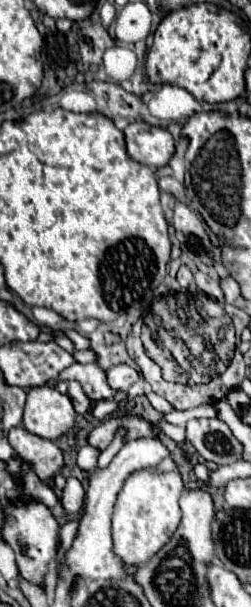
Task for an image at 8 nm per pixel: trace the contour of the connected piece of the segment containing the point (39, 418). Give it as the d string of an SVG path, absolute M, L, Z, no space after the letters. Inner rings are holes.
M41 385L35 387L27 393L27 403L25 403L25 413L23 413L23 423L21 427L27 429L29 433L43 437L43 439L57 439L61 437L65 431L69 431L75 423L75 409L71 405L71 399L67 395L61 395L55 387L49 385Z

